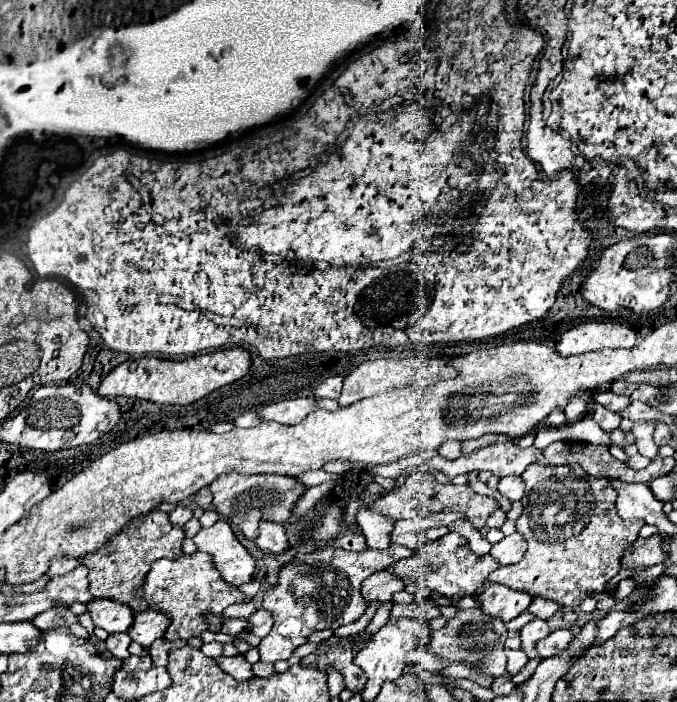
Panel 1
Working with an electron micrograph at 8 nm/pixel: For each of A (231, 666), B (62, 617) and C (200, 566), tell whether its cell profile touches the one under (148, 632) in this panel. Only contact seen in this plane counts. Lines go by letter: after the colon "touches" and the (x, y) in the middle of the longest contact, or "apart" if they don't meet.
A: apart
B: apart
C: touches (163, 614)

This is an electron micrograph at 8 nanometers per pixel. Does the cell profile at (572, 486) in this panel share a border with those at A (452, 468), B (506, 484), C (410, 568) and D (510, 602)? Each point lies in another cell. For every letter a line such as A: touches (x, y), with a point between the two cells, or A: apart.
A: touches (528, 465)
B: touches (524, 487)
C: touches (490, 574)
D: touches (511, 588)

